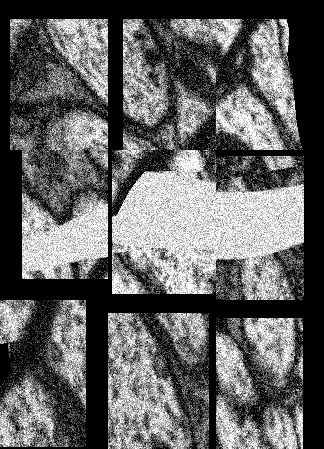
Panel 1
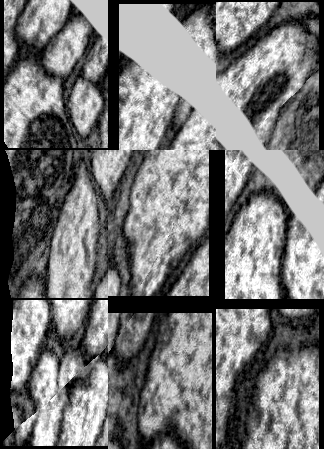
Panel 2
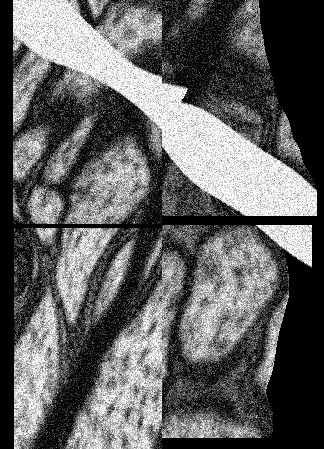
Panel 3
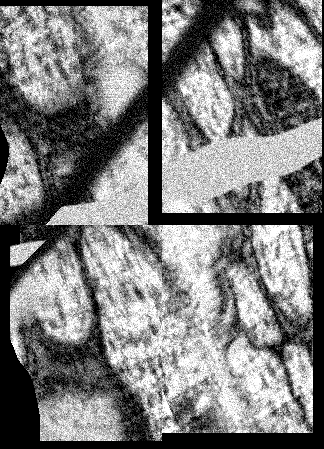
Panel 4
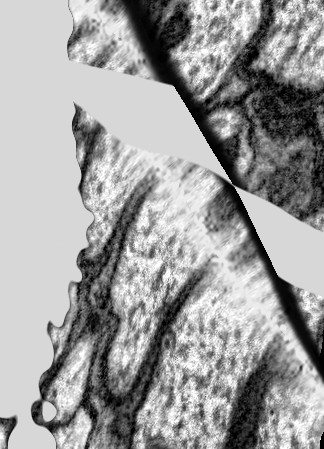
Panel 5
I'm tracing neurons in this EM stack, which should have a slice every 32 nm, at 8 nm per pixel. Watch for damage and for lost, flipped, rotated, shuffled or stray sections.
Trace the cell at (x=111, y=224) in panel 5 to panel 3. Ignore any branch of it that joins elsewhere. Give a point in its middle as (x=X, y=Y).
(x=105, y=190)

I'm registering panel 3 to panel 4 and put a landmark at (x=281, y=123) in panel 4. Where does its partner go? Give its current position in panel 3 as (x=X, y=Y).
(x=23, y=281)

